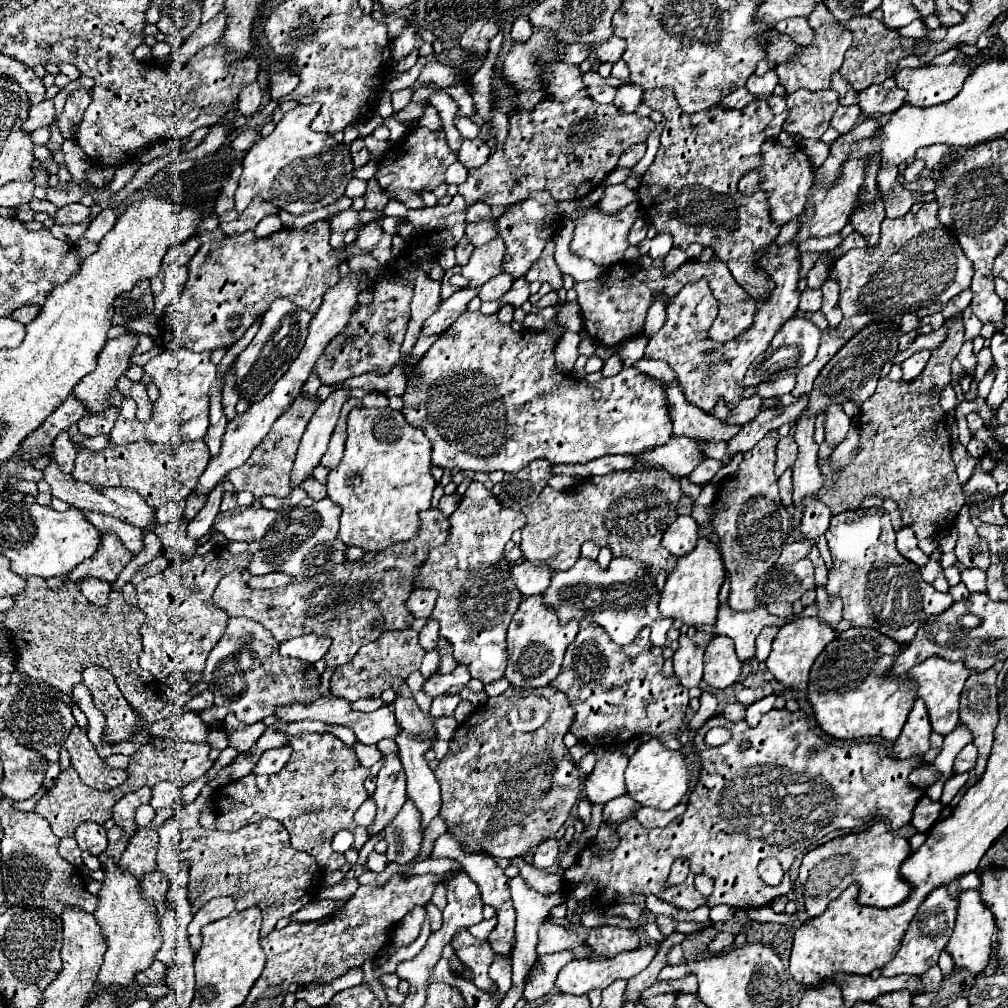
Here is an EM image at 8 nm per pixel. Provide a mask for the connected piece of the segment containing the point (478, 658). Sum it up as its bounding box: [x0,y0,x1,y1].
[414,481,526,685]

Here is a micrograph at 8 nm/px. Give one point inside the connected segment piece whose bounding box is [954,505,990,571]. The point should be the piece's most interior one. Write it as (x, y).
(971, 550)

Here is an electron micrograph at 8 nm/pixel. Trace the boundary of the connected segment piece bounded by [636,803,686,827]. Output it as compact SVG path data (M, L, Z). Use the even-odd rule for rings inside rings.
M678 805L674 807L672 811L656 811L656 809L650 809L650 807L642 807L636 817L638 821L644 825L644 827L666 827L668 823L672 823L678 815L682 815L686 811L686 805Z

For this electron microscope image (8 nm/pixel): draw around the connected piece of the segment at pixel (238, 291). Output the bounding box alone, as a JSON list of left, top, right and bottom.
[160,221,340,351]

